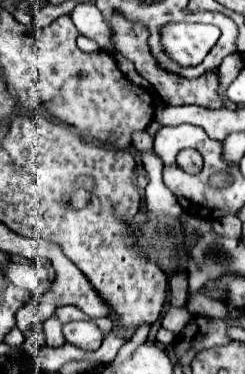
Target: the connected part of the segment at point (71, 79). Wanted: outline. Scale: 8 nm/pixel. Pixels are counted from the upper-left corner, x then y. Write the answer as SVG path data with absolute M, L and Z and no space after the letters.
M60 16L50 26L42 28L38 38L40 106L58 122L78 128L80 134L92 136L98 142L120 150L130 148L132 134L146 130L152 122L154 100L146 88L128 82L128 78L116 70L116 62L108 52L82 52L76 46L78 36L80 32L70 16Z

